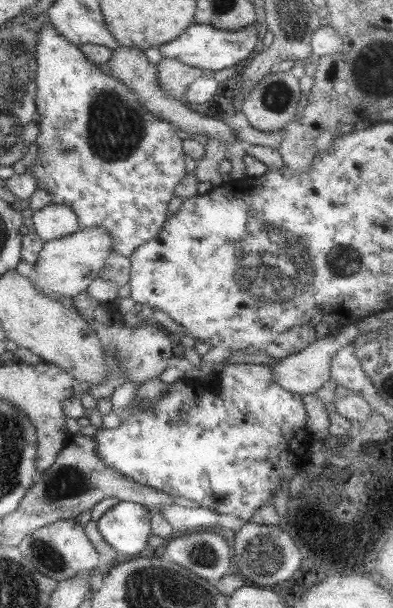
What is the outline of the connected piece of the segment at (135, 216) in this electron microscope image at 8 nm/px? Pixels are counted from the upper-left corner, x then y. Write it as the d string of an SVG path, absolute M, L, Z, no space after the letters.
M47 24L38 30L38 44L35 46L34 58L37 64L35 78L36 100L34 104L38 115L35 123L39 128L39 135L34 140L37 143L35 162L26 169L26 174L35 180L37 188L41 188L41 190L45 190L49 194L51 203L69 206L77 215L81 228L105 228L113 238L113 253L128 257L139 245L155 238L168 217L167 204L169 204L171 197L174 196L173 190L186 174L185 165L183 164L185 157L182 149L182 139L175 134L173 126L169 122L160 120L158 116L148 112L138 102L136 95L130 92L127 87L122 86L121 82L109 76L104 67L89 63L83 57L82 52L75 45L64 40L51 27L51 24Z

